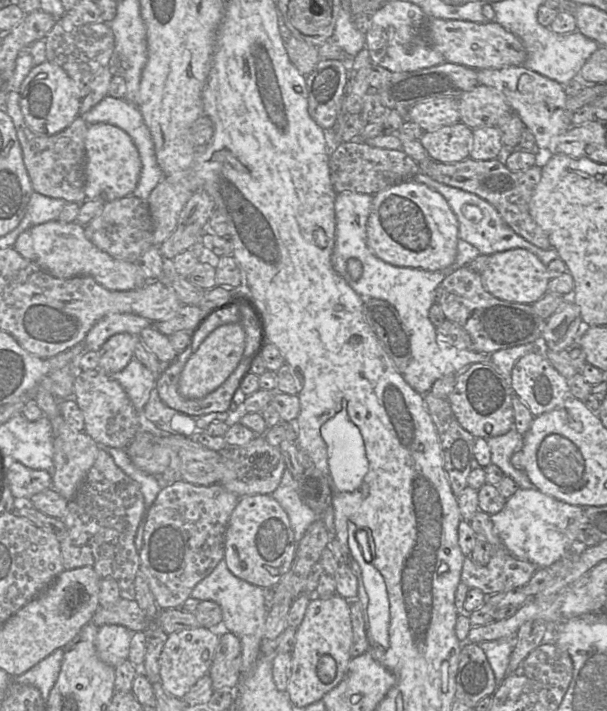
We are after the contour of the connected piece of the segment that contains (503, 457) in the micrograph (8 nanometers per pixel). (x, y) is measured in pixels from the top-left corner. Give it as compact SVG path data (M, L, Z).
M515 427L506 434L486 439L491 450L491 463L498 466L505 476L512 478L521 489L535 487L525 471L516 469L511 463L511 457L520 449L523 436Z

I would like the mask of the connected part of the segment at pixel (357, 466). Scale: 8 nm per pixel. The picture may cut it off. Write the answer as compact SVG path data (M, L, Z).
M342 408L334 417L325 422L320 429L321 437L327 445L328 465L334 488L339 492L352 492L358 489L368 472L368 459L360 430Z

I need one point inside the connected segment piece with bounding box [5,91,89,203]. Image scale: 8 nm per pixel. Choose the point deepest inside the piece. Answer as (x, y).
(55, 164)

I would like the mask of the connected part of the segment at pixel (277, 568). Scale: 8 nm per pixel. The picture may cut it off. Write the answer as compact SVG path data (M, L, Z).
M271 494L243 496L228 520L224 559L233 575L268 590L276 586L289 571L296 544L289 517Z

